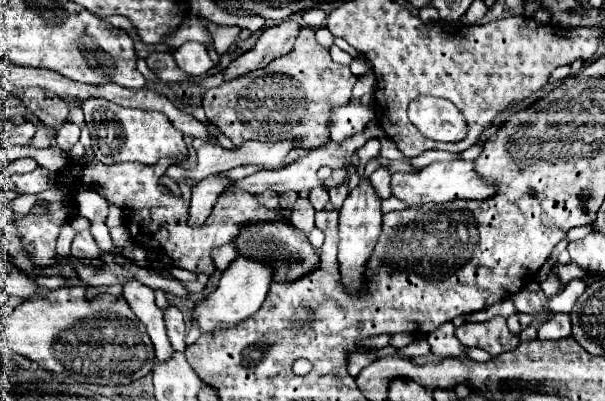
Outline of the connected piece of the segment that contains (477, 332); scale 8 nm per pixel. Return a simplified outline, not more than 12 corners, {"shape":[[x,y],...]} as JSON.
{"shape":[[497,316],[455,330],[461,344],[499,356],[521,344]]}

